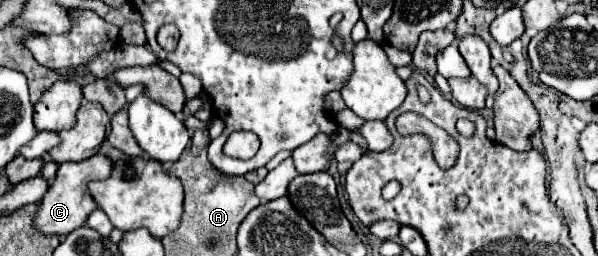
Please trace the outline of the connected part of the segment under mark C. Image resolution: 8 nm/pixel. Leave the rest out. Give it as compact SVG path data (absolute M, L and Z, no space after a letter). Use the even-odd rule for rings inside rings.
M95 155L91 159L85 159L81 163L63 163L57 169L55 181L49 185L47 193L39 201L39 209L33 219L33 229L37 229L41 235L67 235L73 229L81 227L87 219L87 215L97 207L93 197L87 191L87 183L95 179L107 179L111 173L111 161L105 155Z

